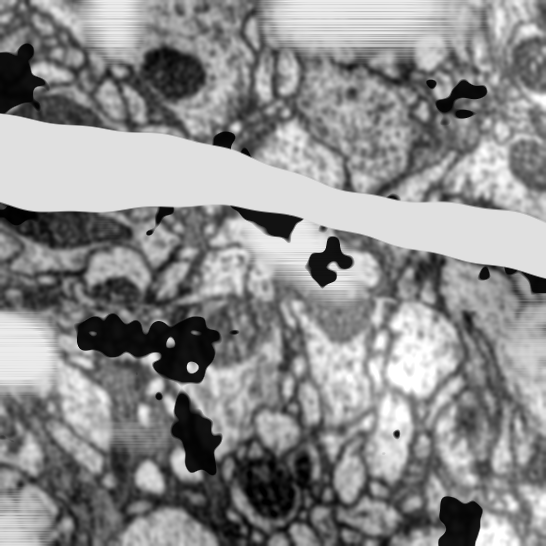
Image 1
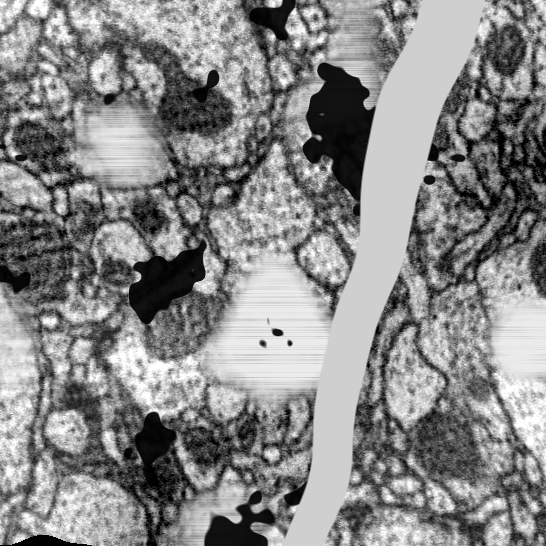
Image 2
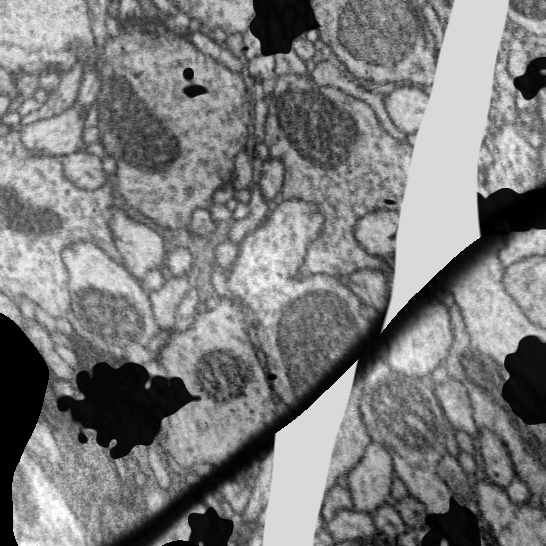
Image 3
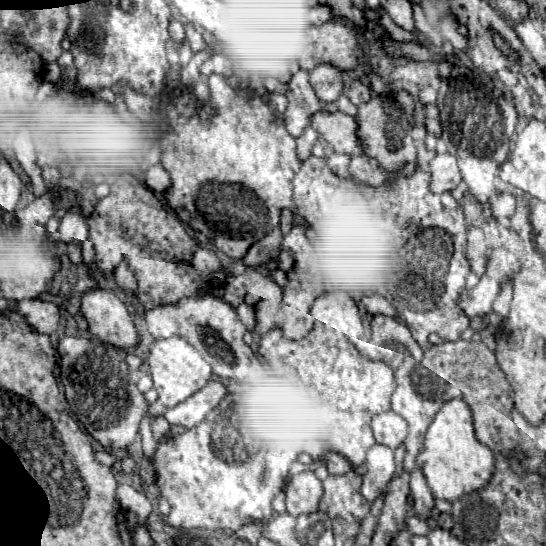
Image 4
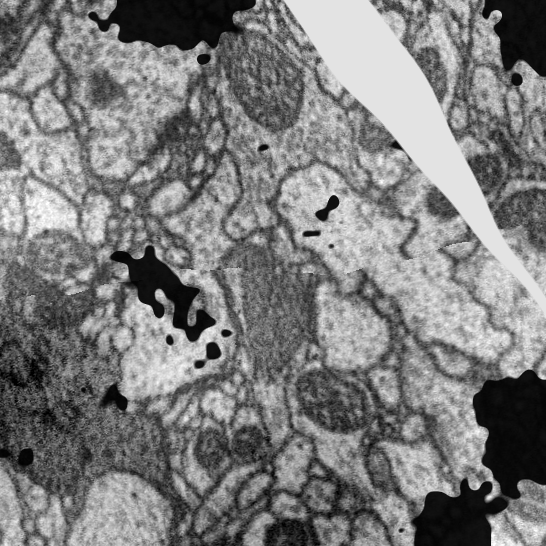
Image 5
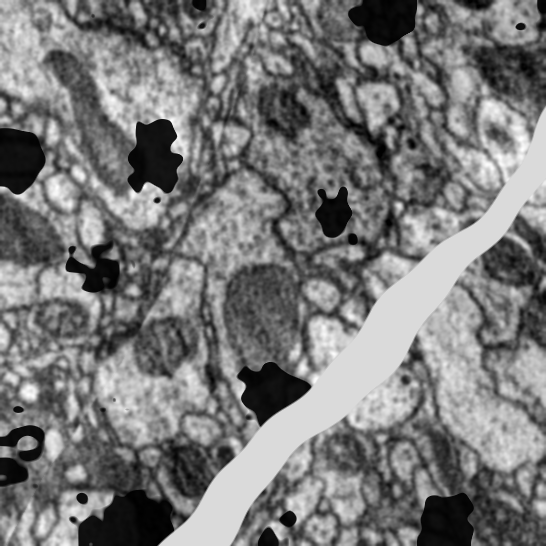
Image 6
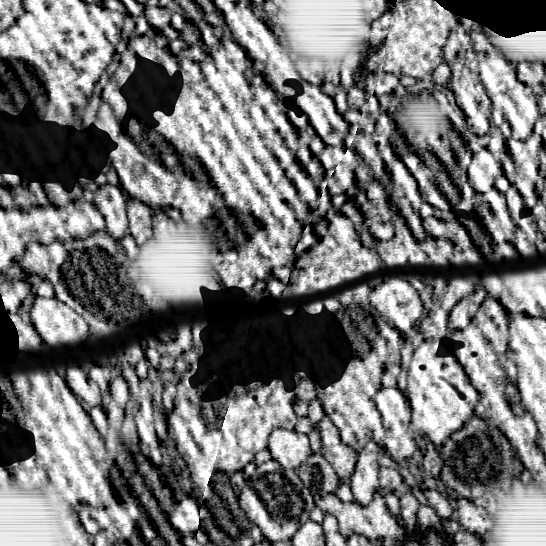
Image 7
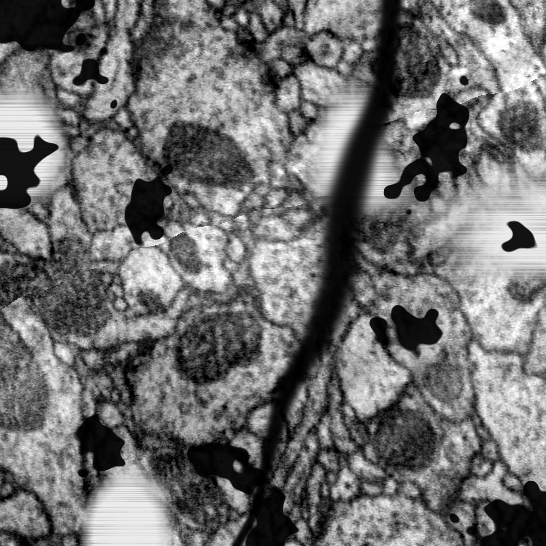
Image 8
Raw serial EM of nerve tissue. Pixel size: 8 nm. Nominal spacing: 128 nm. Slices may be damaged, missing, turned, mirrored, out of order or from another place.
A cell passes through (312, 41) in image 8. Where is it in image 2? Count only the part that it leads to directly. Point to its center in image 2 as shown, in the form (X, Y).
(315, 14)

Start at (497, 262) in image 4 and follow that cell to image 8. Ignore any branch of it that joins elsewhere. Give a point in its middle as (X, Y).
(436, 234)

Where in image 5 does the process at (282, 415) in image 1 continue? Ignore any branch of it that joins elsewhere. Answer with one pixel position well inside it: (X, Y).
(223, 408)

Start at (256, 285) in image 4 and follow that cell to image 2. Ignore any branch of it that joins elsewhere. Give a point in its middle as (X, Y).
(224, 195)

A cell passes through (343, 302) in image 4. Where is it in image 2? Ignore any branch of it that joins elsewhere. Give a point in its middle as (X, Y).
(322, 256)

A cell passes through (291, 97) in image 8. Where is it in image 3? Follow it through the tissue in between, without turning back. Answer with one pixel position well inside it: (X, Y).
(271, 180)

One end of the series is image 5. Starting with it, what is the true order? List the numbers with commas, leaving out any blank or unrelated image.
5, 3, 6, 1, 7, 2, 8, 4

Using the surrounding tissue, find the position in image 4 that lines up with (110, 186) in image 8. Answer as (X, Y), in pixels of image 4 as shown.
(135, 243)

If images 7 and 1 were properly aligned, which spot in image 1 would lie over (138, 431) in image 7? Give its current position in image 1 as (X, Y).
(138, 378)

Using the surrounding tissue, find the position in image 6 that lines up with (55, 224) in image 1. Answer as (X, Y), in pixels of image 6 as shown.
(23, 240)

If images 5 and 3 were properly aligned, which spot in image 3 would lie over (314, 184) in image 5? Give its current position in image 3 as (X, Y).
(383, 231)

